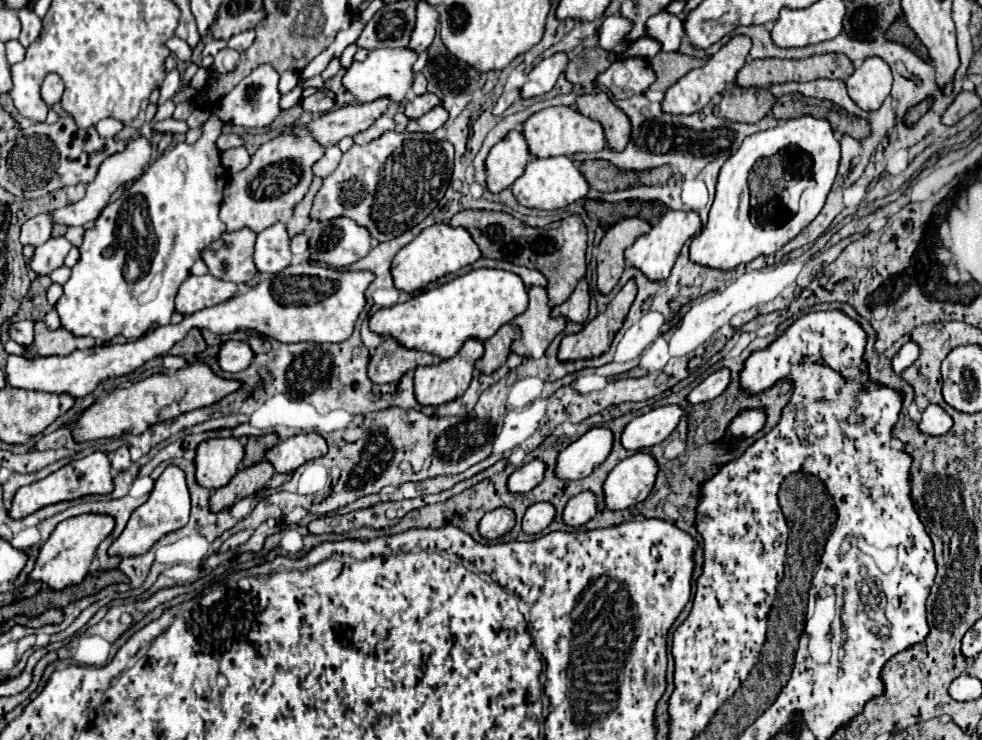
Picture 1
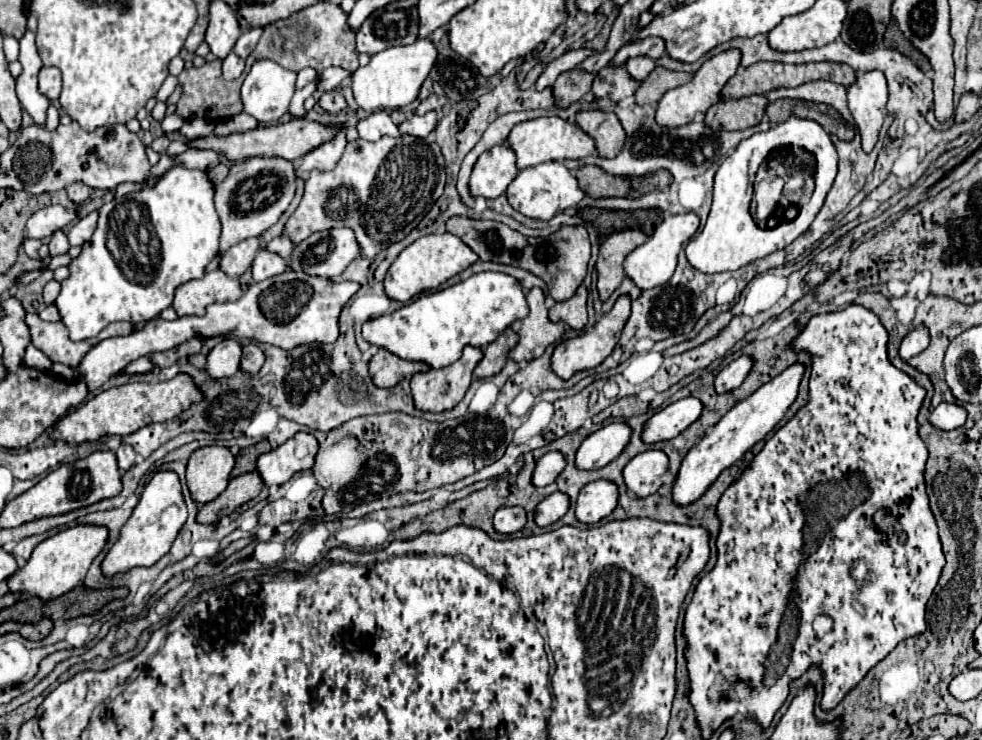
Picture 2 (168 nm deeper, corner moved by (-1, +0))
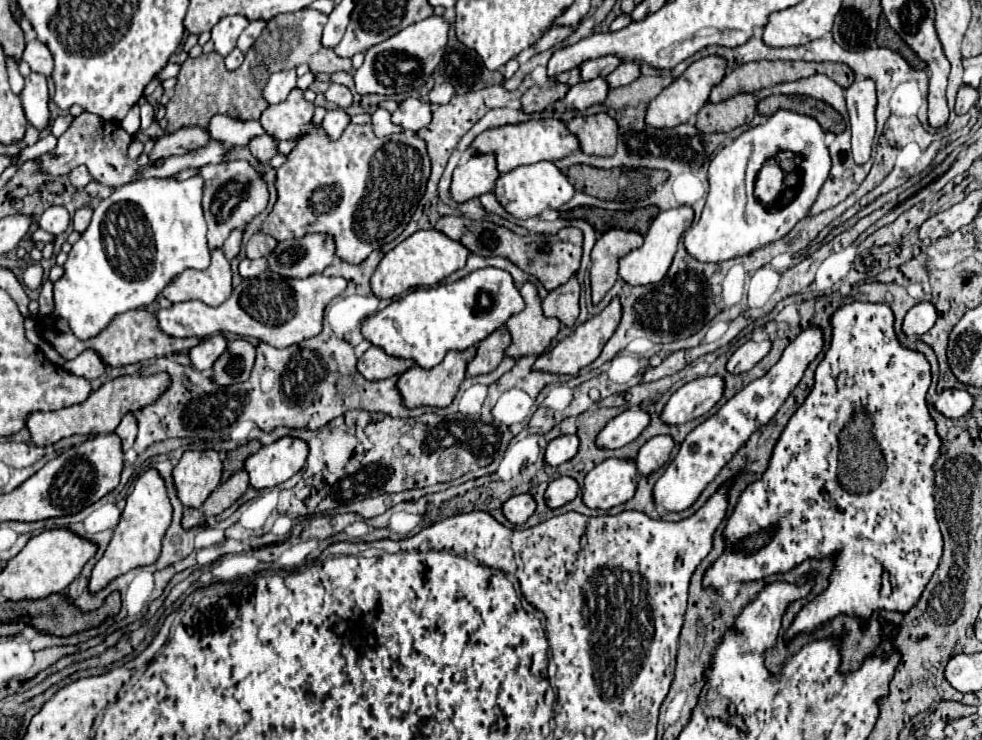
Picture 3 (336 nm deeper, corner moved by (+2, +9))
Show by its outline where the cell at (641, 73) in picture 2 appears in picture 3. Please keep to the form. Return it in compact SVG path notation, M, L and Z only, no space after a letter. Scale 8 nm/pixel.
M624 62L614 72L610 72L606 76L608 90L614 90L618 86L626 86L626 84L634 82L638 76L640 76L640 66L638 64L632 64L632 62Z

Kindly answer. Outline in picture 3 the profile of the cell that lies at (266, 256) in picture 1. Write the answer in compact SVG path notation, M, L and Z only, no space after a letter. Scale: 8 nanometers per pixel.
M258 258L258 260L242 260L238 266L238 272L242 278L254 278L258 274L262 274L266 270L266 258Z

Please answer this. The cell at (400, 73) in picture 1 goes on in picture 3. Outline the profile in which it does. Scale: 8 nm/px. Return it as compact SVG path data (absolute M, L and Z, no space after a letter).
M430 16L422 22L414 22L408 28L400 30L392 38L372 46L366 52L364 64L354 72L354 82L358 94L402 94L408 88L418 90L426 84L426 78L432 76L434 68L440 64L446 42L448 42L450 22L444 16Z

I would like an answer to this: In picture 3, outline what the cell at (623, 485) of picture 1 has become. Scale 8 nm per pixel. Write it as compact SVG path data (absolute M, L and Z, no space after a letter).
M654 436L652 440L648 440L640 448L640 452L636 456L638 472L646 476L646 474L650 474L654 470L660 470L668 462L672 450L674 450L672 436Z

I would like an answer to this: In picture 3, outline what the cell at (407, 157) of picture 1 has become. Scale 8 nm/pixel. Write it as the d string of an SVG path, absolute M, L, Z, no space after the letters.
M294 88L288 98L276 106L268 106L260 122L264 130L276 140L296 138L294 150L286 156L286 162L276 170L276 204L268 218L260 224L260 232L276 238L278 242L288 238L302 238L308 232L324 232L334 238L336 256L350 264L360 264L372 250L392 242L402 234L410 222L420 198L424 196L430 176L430 160L426 144L414 132L392 134L390 138L376 138L370 124L348 124L338 140L330 140L318 134L318 124L312 122L314 104L302 98L302 90Z

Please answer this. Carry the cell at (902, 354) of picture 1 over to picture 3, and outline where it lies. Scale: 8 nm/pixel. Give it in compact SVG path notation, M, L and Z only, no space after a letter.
M920 302L916 304L904 318L904 332L910 334L926 334L934 322L936 322L938 314L932 302Z

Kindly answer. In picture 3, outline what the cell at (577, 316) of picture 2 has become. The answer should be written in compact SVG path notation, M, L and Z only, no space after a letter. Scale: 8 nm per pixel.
M572 276L566 284L548 292L548 296L542 300L542 310L546 316L558 318L562 324L574 326L580 312L578 298L580 298L580 284L576 276Z

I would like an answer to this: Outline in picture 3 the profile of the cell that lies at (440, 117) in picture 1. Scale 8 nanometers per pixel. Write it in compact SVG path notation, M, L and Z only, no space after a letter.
M406 98L394 112L392 112L392 122L402 126L404 130L418 132L420 128L428 126L432 120L430 104L418 98Z

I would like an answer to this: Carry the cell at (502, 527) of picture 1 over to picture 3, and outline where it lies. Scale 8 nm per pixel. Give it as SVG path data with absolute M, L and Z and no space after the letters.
M518 494L518 496L512 496L502 508L504 508L504 516L512 524L522 526L534 514L536 500L530 494Z

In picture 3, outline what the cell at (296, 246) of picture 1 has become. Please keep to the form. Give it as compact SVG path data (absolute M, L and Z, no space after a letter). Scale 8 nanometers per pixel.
M254 234L248 244L246 244L246 256L248 258L264 258L268 256L274 248L276 248L276 240L272 236L266 236L266 234Z

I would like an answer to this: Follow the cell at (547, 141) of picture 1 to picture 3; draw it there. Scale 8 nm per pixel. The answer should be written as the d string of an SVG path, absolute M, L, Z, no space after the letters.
M550 118L550 120L530 120L530 122L522 122L522 124L506 124L500 128L486 130L474 138L470 148L474 150L474 154L496 156L498 172L506 174L518 166L536 164L540 160L556 162L556 160L572 154L574 150L578 150L580 144L578 144L578 138L566 128L566 124L562 120Z

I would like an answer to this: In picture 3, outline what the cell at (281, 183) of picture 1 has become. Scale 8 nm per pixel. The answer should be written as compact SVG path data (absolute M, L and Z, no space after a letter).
M246 160L206 164L200 168L198 176L204 178L204 198L202 210L208 224L208 248L214 252L224 244L234 228L244 228L256 214L260 214L268 204L268 190L258 172Z

